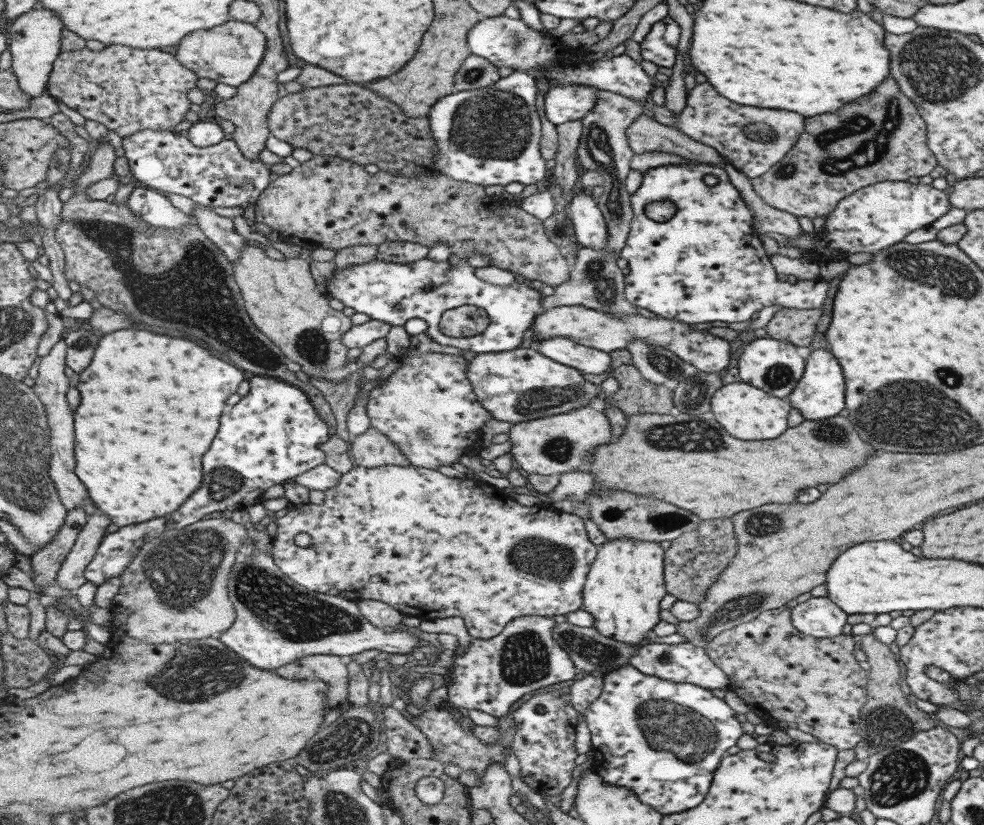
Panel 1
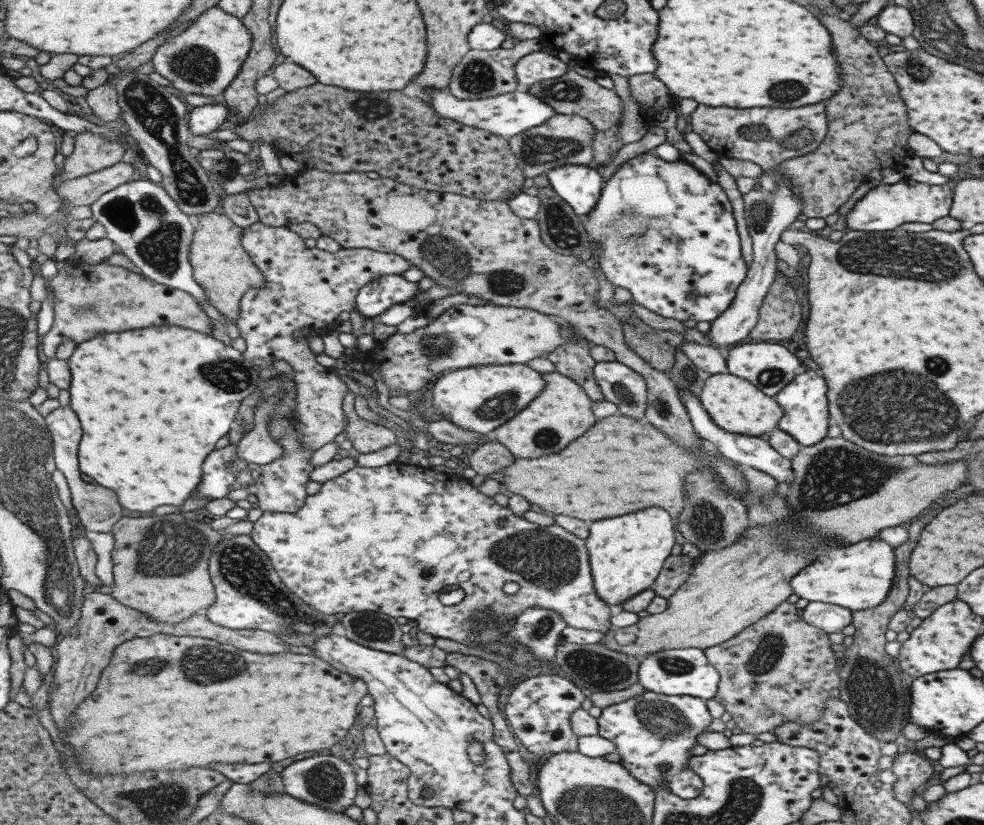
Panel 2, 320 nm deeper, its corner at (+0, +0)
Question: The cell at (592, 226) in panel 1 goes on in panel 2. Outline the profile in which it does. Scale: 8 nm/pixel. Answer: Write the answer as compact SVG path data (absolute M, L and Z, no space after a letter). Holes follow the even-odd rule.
M566 164L548 170L545 175L553 192L579 218L587 216L597 204L603 182L592 166Z

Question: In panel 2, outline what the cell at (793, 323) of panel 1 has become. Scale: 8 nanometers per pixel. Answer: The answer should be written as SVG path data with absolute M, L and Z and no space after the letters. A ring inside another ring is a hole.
M781 273L775 274L775 280L762 298L757 322L749 332L751 341L779 342L789 338L799 326L801 306L784 276Z

